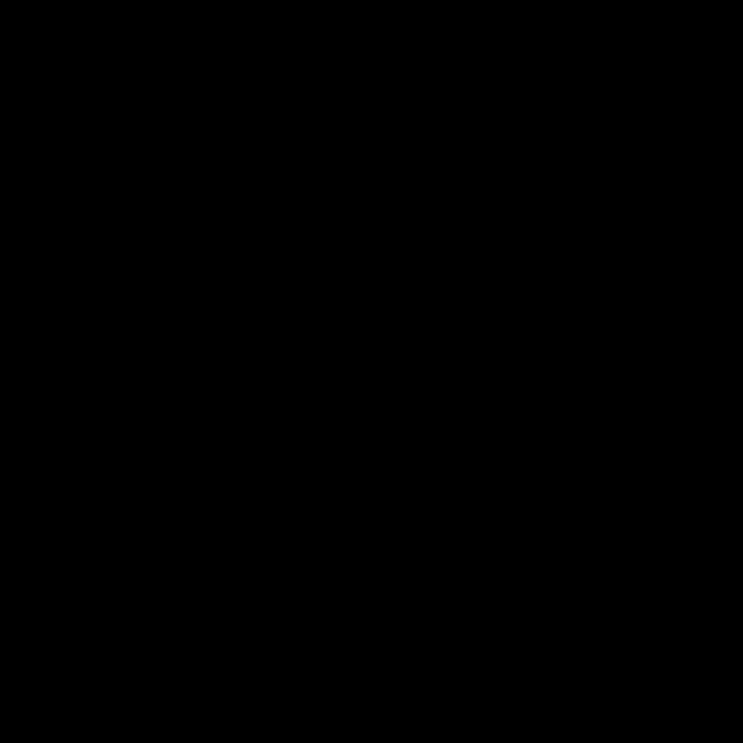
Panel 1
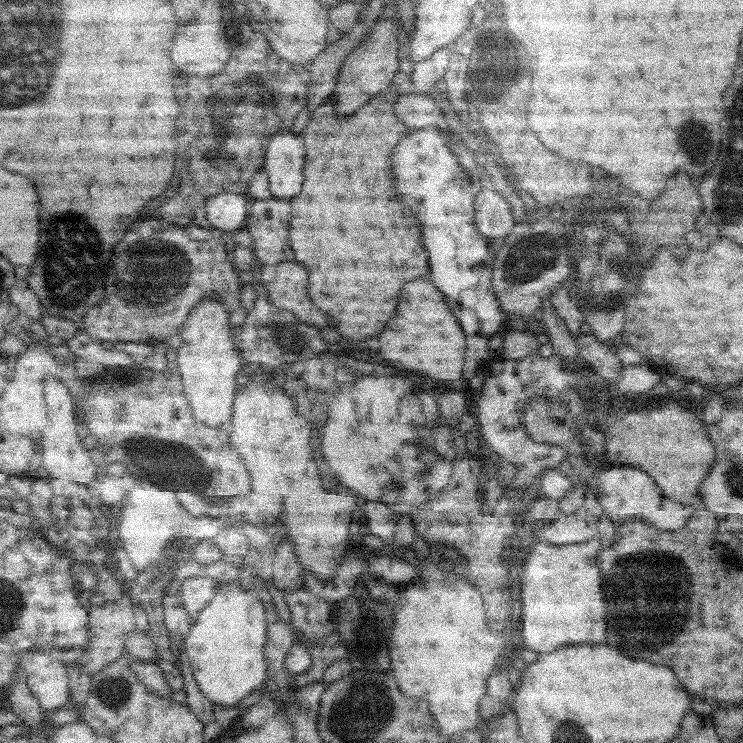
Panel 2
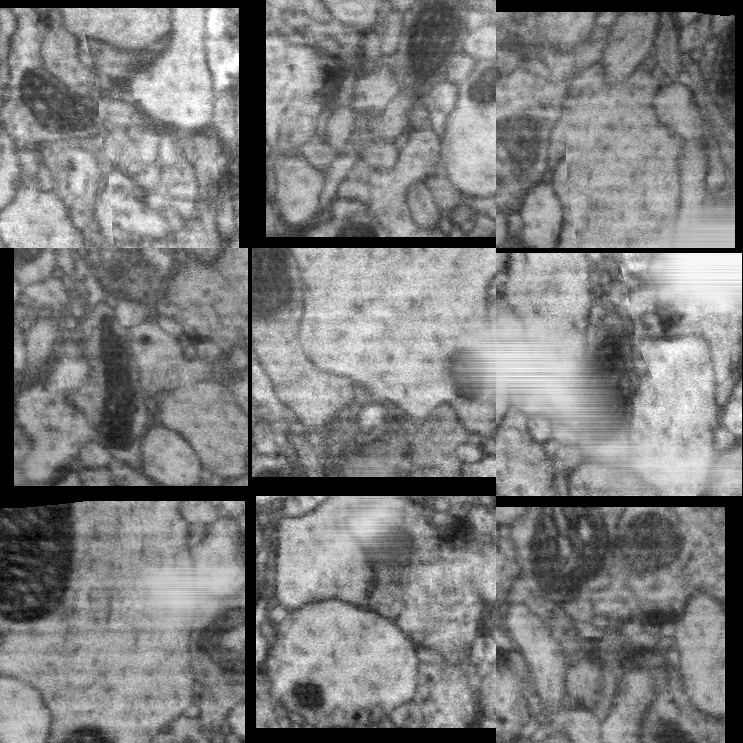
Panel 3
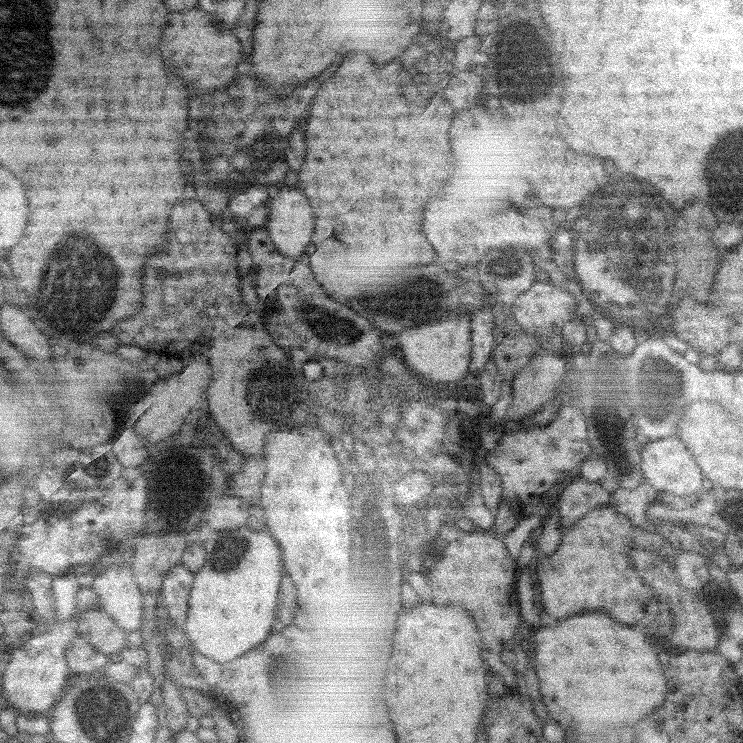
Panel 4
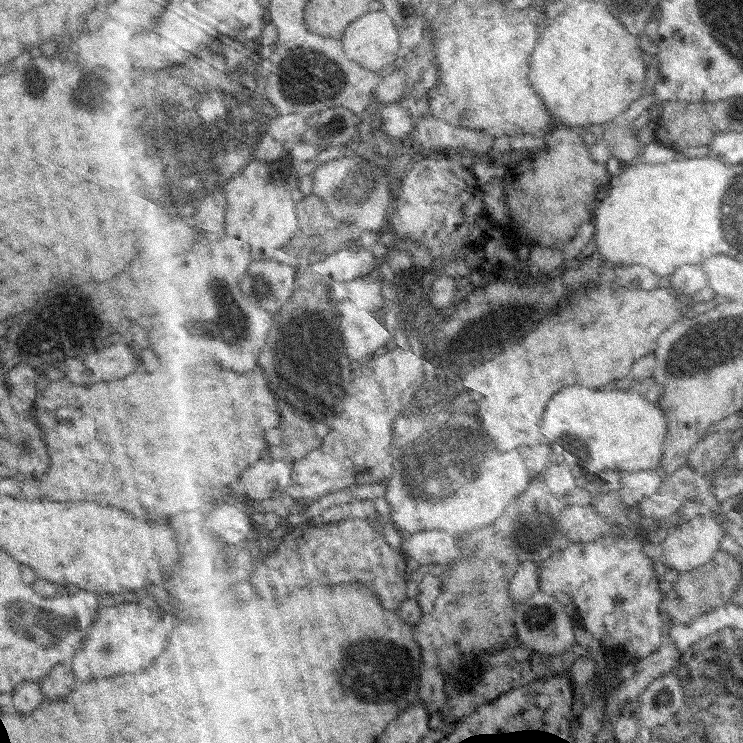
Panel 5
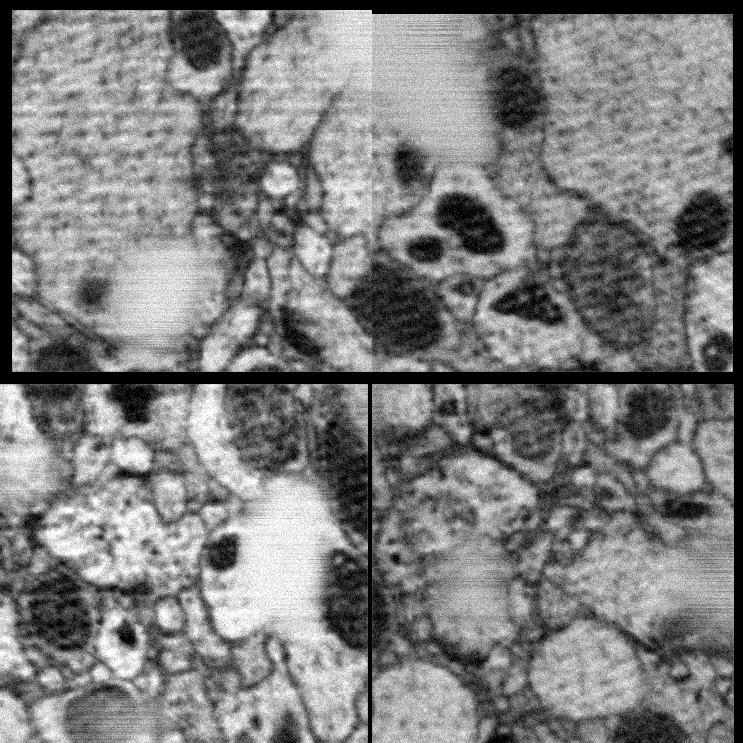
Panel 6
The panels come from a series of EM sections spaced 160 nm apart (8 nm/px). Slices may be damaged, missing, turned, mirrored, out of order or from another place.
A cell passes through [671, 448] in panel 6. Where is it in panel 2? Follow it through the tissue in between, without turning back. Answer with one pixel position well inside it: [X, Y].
[631, 497]

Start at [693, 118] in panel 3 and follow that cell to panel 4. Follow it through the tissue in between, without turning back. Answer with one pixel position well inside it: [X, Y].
[463, 90]

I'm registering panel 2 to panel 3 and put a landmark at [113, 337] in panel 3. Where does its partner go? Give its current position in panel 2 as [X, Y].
[583, 363]

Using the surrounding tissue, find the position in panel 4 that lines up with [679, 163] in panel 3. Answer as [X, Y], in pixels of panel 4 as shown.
[452, 159]

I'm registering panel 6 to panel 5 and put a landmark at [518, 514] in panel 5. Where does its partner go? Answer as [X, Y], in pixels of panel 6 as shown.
[193, 474]

